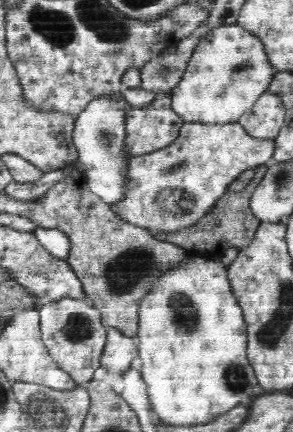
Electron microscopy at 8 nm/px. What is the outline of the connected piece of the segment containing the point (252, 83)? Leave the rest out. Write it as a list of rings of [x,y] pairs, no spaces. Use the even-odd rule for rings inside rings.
[[[237,22],[216,26],[210,28],[193,49],[182,80],[170,91],[171,105],[185,122],[236,122],[245,110],[254,106],[258,96],[268,90],[274,73],[260,39]]]

